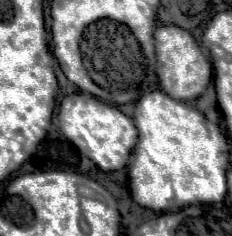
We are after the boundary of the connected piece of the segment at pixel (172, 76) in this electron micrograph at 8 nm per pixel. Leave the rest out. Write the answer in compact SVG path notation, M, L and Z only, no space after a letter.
M158 25L154 31L154 39L156 39L156 59L158 59L156 73L164 93L186 103L196 101L212 81L212 63L206 59L196 39L186 29L176 25Z

